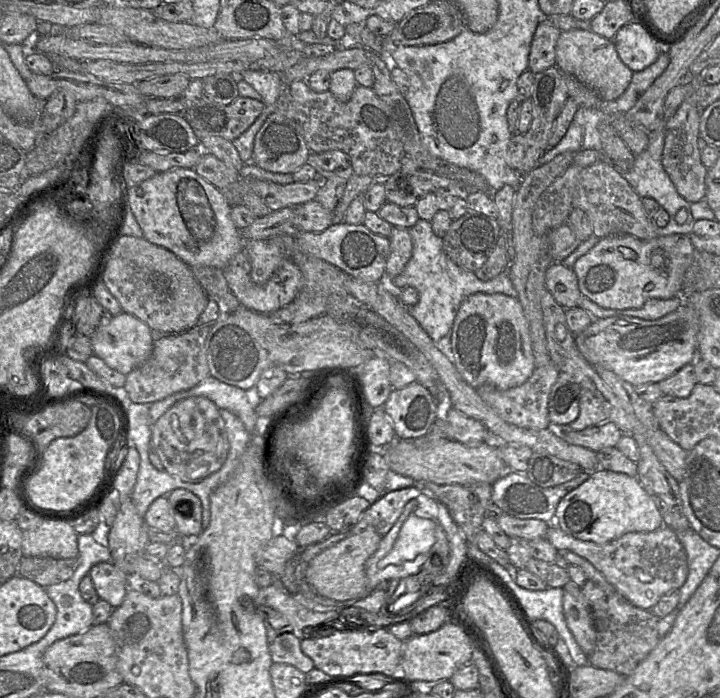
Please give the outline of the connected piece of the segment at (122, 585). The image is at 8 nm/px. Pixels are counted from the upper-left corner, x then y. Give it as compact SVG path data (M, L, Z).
M112 561L95 564L89 572L100 599L119 607L128 592L128 576Z

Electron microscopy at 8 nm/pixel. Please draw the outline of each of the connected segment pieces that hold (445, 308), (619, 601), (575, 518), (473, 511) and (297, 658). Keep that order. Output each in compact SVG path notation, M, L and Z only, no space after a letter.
M420 218L409 232L413 242L412 256L404 270L391 280L398 288L414 287L418 291L419 301L415 306L410 307L410 313L434 341L437 348L451 358L452 327L462 303L468 296L481 292L502 293L517 298L518 294L508 270L489 281L482 281L475 272L454 263L444 252L442 238L434 234L430 221Z
M590 580L581 587L581 593L588 603L596 630L595 649L587 656L589 664L623 676L630 675L658 644L660 637L657 626L660 618L650 610L632 605L618 593L607 593Z
M602 469L591 472L586 482L560 500L554 524L576 539L597 544L608 543L630 532L653 532L665 526L654 501L637 477Z
M415 481L450 511L452 519L461 528L468 542L475 544L475 537L482 530L485 509L491 500L492 484L438 485L428 481Z
M264 607L264 624L273 663L292 665L304 674L314 668L312 659L301 650L301 640L296 637L283 614Z

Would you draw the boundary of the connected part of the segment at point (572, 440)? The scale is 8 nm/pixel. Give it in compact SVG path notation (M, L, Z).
M610 421L581 431L561 434L567 443L587 448L595 453L603 448L615 447L622 435L623 432Z

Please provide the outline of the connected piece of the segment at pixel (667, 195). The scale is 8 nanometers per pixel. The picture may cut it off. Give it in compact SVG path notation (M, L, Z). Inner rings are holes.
M665 123L660 125L653 132L648 132L649 143L647 148L639 155L635 156L633 168L627 172L619 172L625 178L634 191L642 198L652 198L656 200L662 209L668 212L670 220L666 227L660 228L656 226L659 236L669 236L674 234L689 235L693 229L695 220L691 212L691 203L686 201L678 192L671 181L669 175L665 171L662 164L662 154L665 141ZM680 209L686 209L688 217L685 223L678 224L676 222L676 214Z

